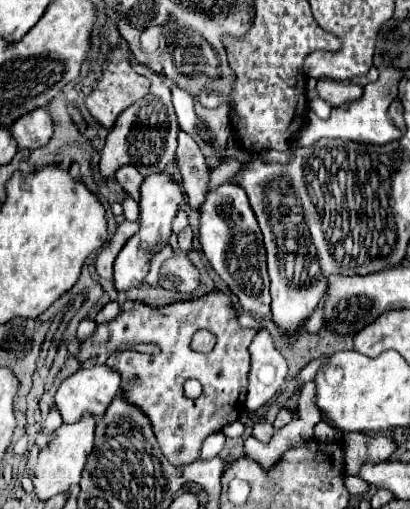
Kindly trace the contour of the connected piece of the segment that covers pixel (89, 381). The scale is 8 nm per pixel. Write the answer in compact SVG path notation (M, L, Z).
M102 364L102 366L92 366L92 368L80 368L76 374L72 374L70 378L66 378L60 384L54 402L62 416L62 422L66 422L66 424L78 422L84 414L92 414L98 420L104 416L108 404L118 394L118 388L120 388L120 376L114 370L110 370L108 366Z

